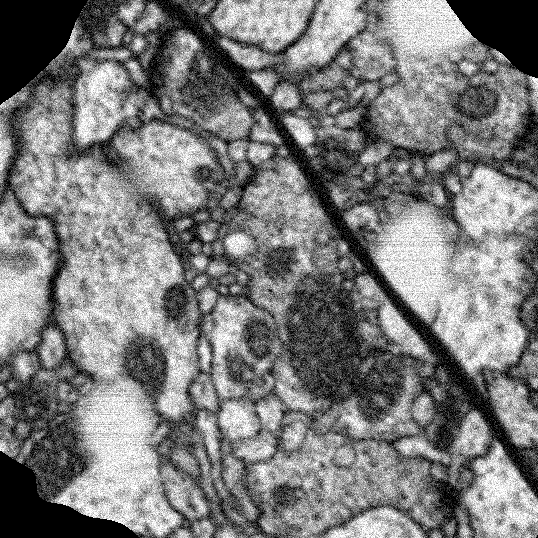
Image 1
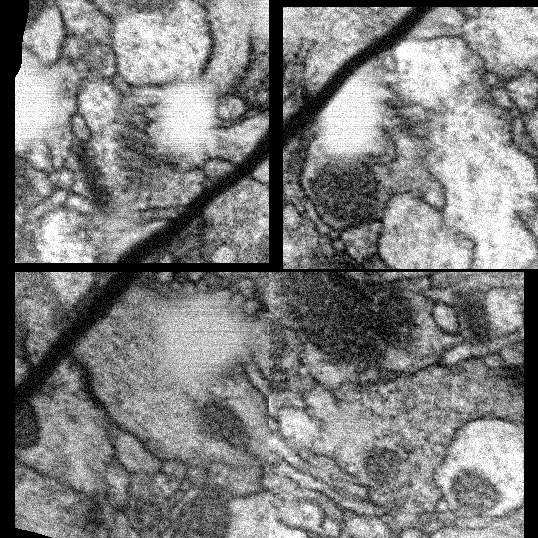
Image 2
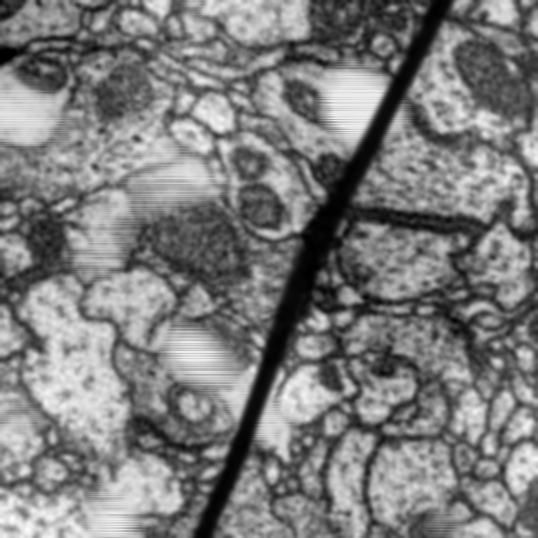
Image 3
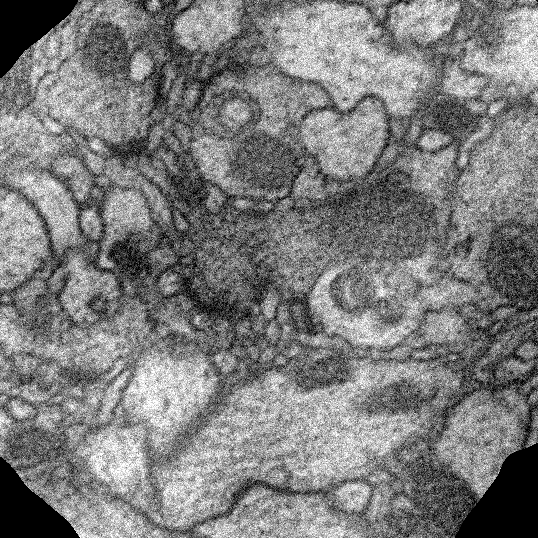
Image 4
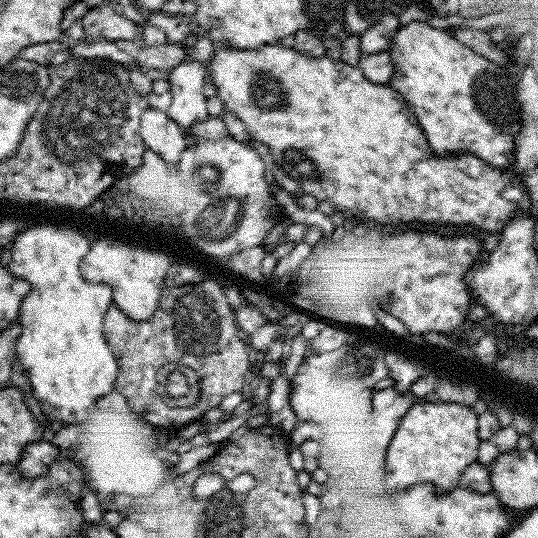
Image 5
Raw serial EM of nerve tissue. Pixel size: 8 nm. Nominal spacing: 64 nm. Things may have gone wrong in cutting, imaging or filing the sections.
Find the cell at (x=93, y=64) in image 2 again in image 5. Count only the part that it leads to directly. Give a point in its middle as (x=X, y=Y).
(x=487, y=425)

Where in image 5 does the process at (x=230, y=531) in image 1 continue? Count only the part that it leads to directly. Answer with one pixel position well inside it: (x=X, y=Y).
(x=99, y=23)

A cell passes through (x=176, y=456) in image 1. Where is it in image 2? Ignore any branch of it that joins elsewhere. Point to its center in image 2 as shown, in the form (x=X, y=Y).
(x=284, y=486)

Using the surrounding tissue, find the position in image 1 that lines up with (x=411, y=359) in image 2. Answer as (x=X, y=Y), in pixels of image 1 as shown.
(x=370, y=427)

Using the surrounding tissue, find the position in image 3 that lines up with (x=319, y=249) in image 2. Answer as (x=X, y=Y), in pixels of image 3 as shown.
(x=243, y=297)

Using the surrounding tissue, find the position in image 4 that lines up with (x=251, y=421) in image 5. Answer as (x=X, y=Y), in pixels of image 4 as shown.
(x=158, y=141)

